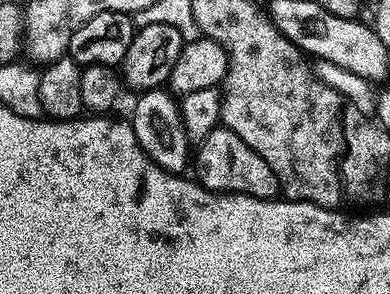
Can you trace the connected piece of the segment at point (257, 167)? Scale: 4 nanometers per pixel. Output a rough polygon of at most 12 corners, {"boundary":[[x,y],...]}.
{"boundary":[[219,126],[196,148],[197,183],[261,200],[272,166]]}

